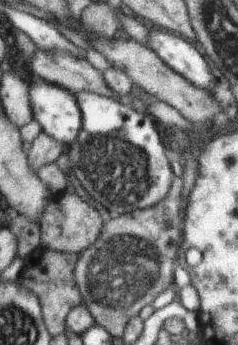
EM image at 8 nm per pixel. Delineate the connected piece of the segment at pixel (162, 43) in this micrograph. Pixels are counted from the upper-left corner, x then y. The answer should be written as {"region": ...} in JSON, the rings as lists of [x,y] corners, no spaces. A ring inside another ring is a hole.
{"region":[[[152,30],[147,32],[146,46],[150,47],[171,69],[179,75],[183,75],[192,86],[208,91],[212,86],[212,74],[208,70],[206,60],[194,50],[194,46],[178,38],[176,33],[158,32]]]}

